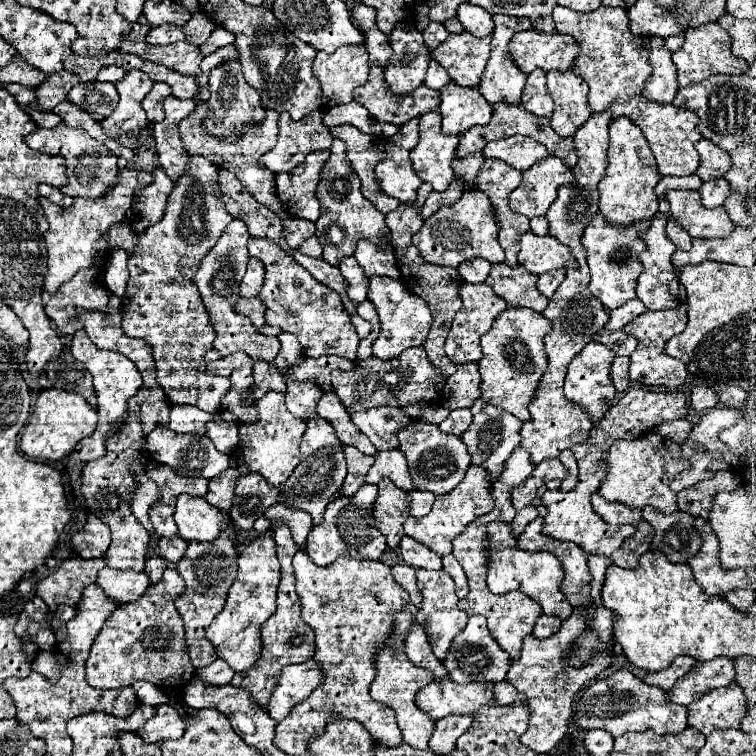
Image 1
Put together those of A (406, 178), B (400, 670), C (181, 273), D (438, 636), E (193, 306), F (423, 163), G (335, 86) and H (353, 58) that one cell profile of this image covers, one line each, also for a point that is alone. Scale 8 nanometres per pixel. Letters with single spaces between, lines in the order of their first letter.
A
B
C E
D
F
G H

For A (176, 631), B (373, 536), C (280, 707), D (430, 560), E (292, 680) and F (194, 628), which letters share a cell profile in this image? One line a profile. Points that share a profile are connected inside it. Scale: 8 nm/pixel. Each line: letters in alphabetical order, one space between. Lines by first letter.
A
B
C E
D
F

